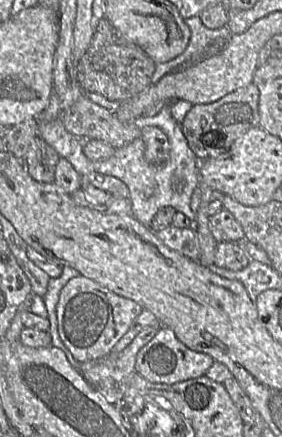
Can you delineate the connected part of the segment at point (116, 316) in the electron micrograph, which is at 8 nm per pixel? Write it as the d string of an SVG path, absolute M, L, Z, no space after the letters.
M83 276L71 278L61 289L56 305L57 333L78 362L105 357L129 330L144 308Z

